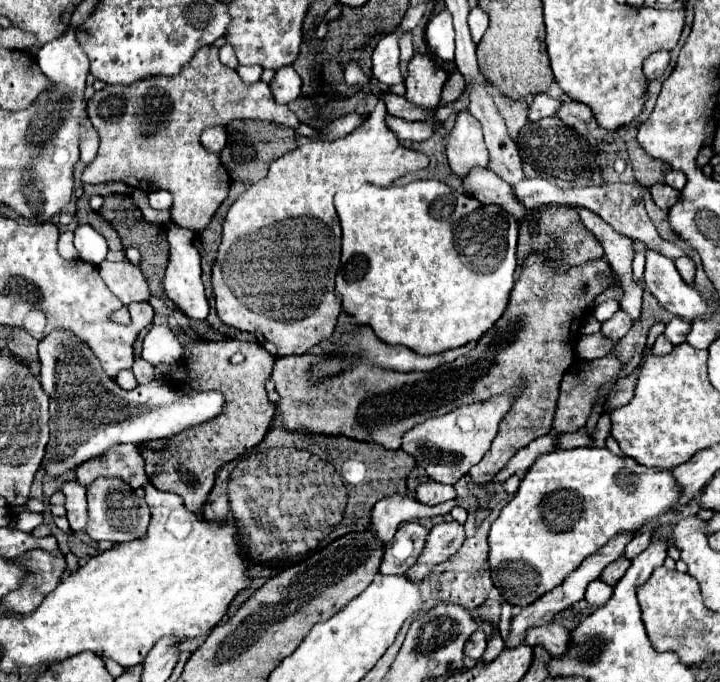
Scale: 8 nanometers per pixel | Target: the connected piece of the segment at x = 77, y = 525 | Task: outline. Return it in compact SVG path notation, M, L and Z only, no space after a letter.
M67 480L61 492L65 494L65 508L67 508L67 520L71 524L71 530L73 532L85 530L85 524L87 524L85 488L77 480Z

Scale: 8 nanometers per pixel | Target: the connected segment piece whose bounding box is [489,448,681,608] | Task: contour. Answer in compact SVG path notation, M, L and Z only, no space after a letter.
M573 448L573 450L555 450L547 456L539 456L525 478L519 484L517 494L499 514L497 522L489 532L489 566L495 586L501 590L501 596L513 604L525 608L535 602L539 596L547 594L559 586L569 572L573 572L585 556L591 556L613 534L619 532L639 532L655 526L655 520L665 516L679 498L679 486L671 470L645 468L635 464L631 458L619 458L607 448Z

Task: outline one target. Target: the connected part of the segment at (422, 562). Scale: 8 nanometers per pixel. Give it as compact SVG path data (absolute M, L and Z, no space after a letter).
M455 520L433 526L433 530L427 536L427 542L425 542L425 548L423 548L421 556L405 572L407 578L411 578L413 582L423 580L435 564L441 564L441 562L449 560L461 548L463 540L465 540L465 530Z

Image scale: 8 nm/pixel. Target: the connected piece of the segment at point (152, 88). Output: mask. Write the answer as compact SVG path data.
M203 46L191 62L173 78L169 76L151 76L133 84L117 84L117 86L105 86L101 92L95 92L95 96L87 102L87 114L99 132L101 146L93 162L83 170L81 180L87 184L101 184L101 182L125 182L133 188L141 188L145 192L153 190L169 190L173 194L173 208L171 208L171 220L183 228L189 228L191 232L199 234L207 228L213 214L221 206L221 202L227 198L231 178L227 170L221 166L219 156L211 154L201 146L201 132L209 126L221 126L229 124L231 120L269 120L275 124L297 128L299 120L297 116L287 108L273 100L271 88L265 82L245 84L235 70L223 66L219 62L219 52L213 46Z

